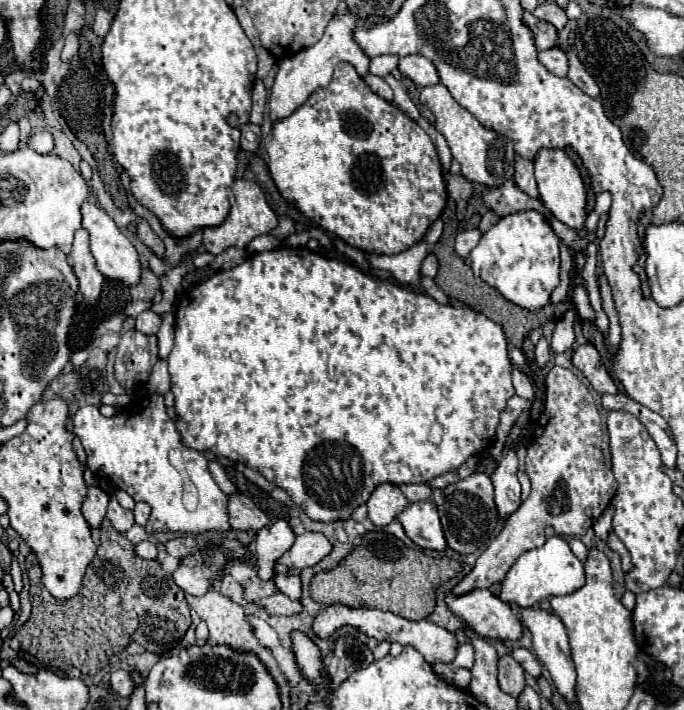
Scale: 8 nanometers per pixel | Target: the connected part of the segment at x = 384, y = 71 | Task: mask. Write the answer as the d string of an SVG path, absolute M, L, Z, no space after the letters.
M378 55L370 63L370 73L378 77L386 77L388 73L394 73L398 67L400 57L398 55Z

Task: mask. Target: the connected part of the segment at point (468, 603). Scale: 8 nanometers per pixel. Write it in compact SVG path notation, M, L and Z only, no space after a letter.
M474 589L466 595L448 593L446 607L476 635L484 639L510 639L516 641L522 635L520 619L512 613L510 605L500 601L488 589Z

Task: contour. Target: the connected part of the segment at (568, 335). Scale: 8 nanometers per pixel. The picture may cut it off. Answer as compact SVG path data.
M568 309L564 319L556 323L556 329L554 329L554 335L552 335L552 343L550 343L554 353L564 353L564 351L568 351L572 347L572 343L574 343L572 321L574 321L574 317L576 317L576 313L572 309Z

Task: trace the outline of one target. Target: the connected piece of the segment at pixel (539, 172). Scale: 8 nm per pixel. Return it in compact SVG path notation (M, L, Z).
M542 149L538 157L534 159L534 169L536 169L536 183L538 183L540 199L544 201L544 205L568 227L580 229L586 221L586 209L584 209L586 189L584 189L580 171L570 161L570 157L562 149Z

